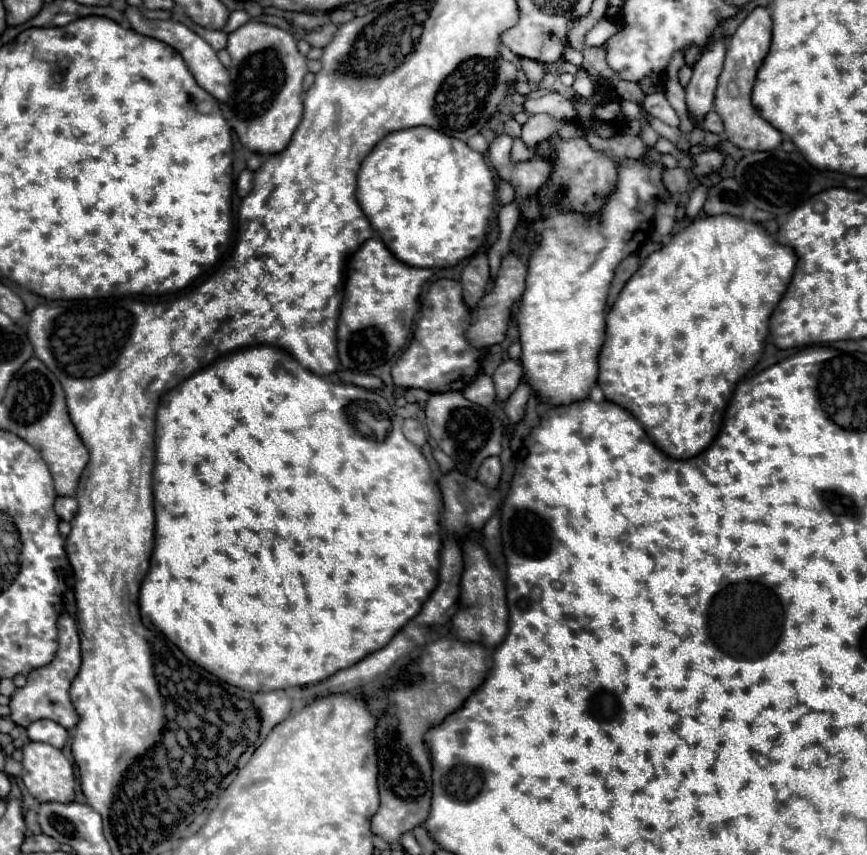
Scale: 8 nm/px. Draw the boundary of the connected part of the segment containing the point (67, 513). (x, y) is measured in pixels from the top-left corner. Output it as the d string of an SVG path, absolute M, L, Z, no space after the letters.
M57 497L55 501L55 511L63 521L71 521L75 517L77 501L73 497Z

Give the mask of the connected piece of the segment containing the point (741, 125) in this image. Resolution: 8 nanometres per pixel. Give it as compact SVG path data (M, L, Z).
M755 7L747 15L747 19L737 27L735 35L729 39L723 71L719 75L719 85L717 85L717 93L715 93L715 113L719 113L719 117L723 119L727 139L735 147L747 149L747 151L773 151L783 141L781 133L771 123L767 123L751 105L753 83L755 83L757 71L759 71L765 55L769 53L769 45L771 45L769 11L763 7Z

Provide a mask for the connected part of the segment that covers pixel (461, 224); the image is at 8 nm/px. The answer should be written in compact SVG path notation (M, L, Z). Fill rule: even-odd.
M411 127L389 133L361 163L357 173L357 201L387 249L411 267L451 267L471 257L485 239L495 177L485 157L465 141L431 127Z

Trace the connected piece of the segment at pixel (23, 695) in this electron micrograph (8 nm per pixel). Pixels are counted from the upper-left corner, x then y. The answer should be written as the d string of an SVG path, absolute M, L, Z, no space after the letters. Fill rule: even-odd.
M67 613L59 617L57 627L59 627L59 649L55 653L55 659L49 665L31 671L27 677L27 685L17 689L11 697L11 703L9 703L11 719L15 723L21 723L21 727L29 727L33 721L39 721L39 719L51 719L65 729L71 729L77 723L77 713L69 699L69 685L81 665L79 633L77 633L73 617L69 617Z

